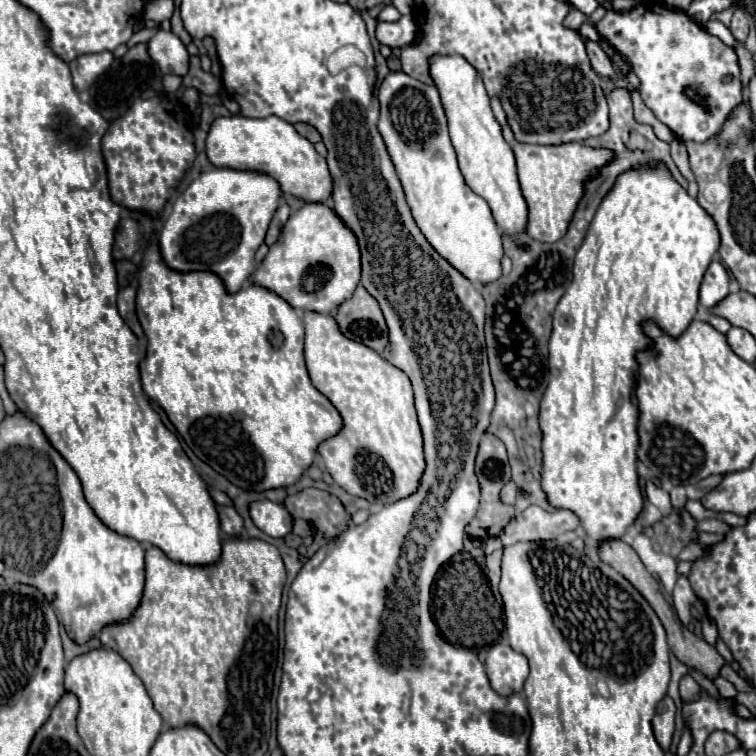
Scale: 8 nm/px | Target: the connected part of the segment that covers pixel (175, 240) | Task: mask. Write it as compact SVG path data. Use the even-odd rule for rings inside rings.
M234 169L202 171L174 197L164 219L158 233L162 261L178 273L210 271L222 279L228 293L240 291L242 283L256 269L254 253L264 243L278 199L280 185L264 173Z

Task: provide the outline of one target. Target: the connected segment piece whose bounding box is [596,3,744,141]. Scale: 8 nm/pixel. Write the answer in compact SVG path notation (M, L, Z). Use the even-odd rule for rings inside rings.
M638 3L632 11L626 13L610 9L604 19L596 23L596 31L630 63L632 71L636 69L634 75L640 79L640 93L644 103L682 141L706 141L722 129L728 113L744 101L744 85L740 81L740 67L734 49L724 45L718 37L710 35L704 27L696 25L682 11L674 11L658 3Z

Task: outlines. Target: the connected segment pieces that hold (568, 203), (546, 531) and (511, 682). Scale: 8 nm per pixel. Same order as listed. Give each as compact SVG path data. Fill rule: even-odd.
M516 143L514 155L518 163L518 179L522 187L522 195L528 203L528 227L526 233L544 243L558 241L568 231L568 221L572 221L572 213L576 213L576 201L584 197L584 185L588 177L612 157L608 149L592 149L584 143L566 143L566 145L526 145Z
M530 505L504 527L500 539L504 545L514 545L518 541L550 541L576 529L578 519L574 513L562 509L544 511L536 505Z
M496 643L486 657L490 685L502 697L520 693L528 671L528 659L522 653L516 653L508 643Z

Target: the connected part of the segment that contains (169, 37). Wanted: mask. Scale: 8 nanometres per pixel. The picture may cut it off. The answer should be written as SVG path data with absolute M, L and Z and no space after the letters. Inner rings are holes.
M160 29L148 41L148 53L156 61L156 65L162 69L162 73L184 77L190 69L190 55L184 43L172 31Z

